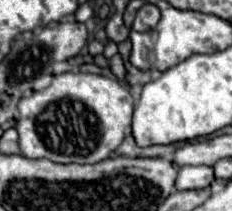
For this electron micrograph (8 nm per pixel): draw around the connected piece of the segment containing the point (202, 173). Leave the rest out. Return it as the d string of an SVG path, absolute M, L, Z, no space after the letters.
M185 166L177 170L175 190L199 190L211 186L215 180L213 168L209 166Z

